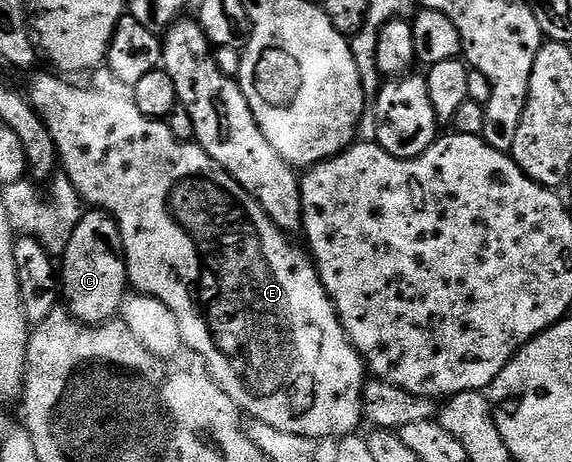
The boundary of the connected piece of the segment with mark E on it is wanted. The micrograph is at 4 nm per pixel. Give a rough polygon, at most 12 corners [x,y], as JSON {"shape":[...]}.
{"shape":[[30,77],[130,284],[250,420],[354,434],[308,250],[128,94]]}

